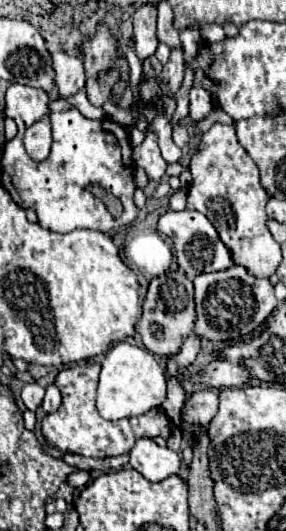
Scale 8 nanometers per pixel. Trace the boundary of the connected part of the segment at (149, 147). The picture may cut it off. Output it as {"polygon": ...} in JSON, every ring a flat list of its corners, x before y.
{"polygon":[[151,127,147,129,147,135,145,135,145,141,133,149,133,161,135,165,143,167,149,175,149,179,161,179,165,175,165,167,167,163,163,161,161,153,159,153,159,145,157,145,157,137,155,133,151,131]]}

